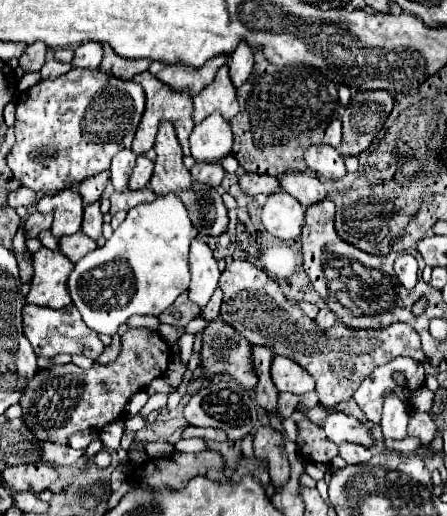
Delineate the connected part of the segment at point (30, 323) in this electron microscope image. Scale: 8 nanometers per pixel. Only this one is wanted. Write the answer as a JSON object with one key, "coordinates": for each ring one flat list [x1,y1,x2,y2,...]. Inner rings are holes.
{"coordinates":[[25,304,23,308,23,334,35,348,37,356,57,356,57,354,83,354,91,360,97,360,103,352,103,342,99,336,87,328,79,316,79,310,69,304,65,308,41,308,35,304]]}

